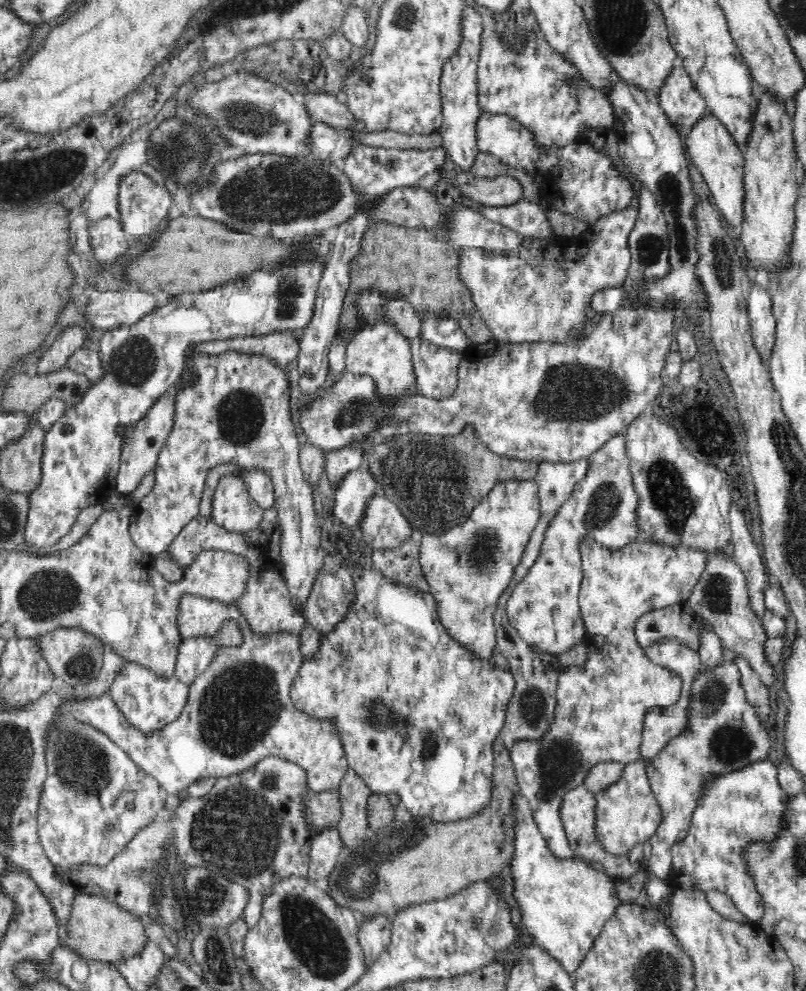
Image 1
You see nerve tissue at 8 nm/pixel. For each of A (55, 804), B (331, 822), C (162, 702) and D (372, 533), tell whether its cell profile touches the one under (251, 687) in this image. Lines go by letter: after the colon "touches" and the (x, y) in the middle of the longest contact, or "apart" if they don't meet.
A: touches (124, 752)
B: touches (321, 790)
C: touches (141, 728)
D: apart

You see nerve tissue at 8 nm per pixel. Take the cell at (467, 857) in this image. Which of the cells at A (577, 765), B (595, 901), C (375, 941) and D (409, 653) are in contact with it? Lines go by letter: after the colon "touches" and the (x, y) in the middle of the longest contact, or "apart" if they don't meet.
A: touches (515, 771)
B: touches (516, 829)
C: touches (379, 914)
D: touches (483, 804)

